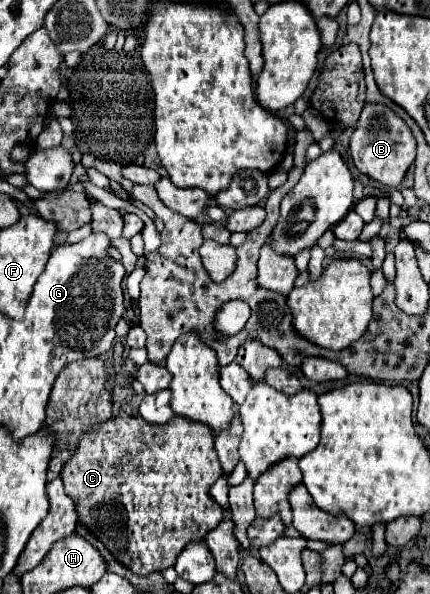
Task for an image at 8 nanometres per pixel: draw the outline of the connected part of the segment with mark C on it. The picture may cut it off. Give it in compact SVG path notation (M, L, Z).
M121 413L107 425L89 431L77 447L77 453L61 469L65 491L73 497L81 523L87 525L107 549L137 575L163 571L175 565L177 553L189 541L201 541L207 529L221 521L221 507L211 497L211 485L221 477L223 469L213 447L213 431L209 425L185 417L173 417L165 425L153 425L141 417Z

